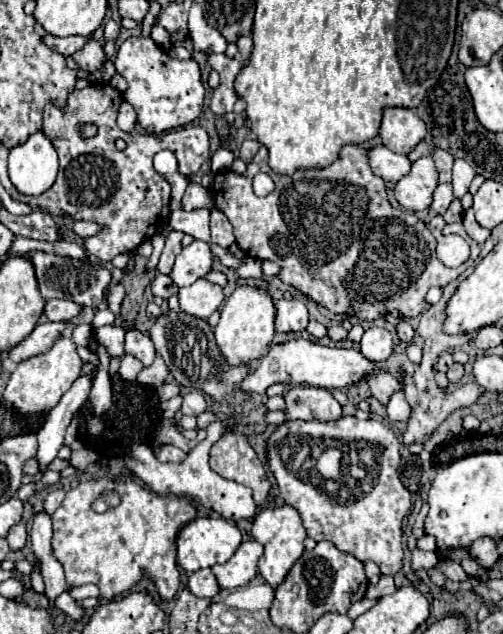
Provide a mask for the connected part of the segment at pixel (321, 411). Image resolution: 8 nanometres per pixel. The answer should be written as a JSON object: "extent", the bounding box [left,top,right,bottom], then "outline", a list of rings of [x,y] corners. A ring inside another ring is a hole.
{"extent":[266,385,342,427],"outline":[[[298,385],[286,393],[286,409],[266,411],[266,423],[272,427],[284,421],[338,421],[342,417],[340,403],[326,389]]]}

